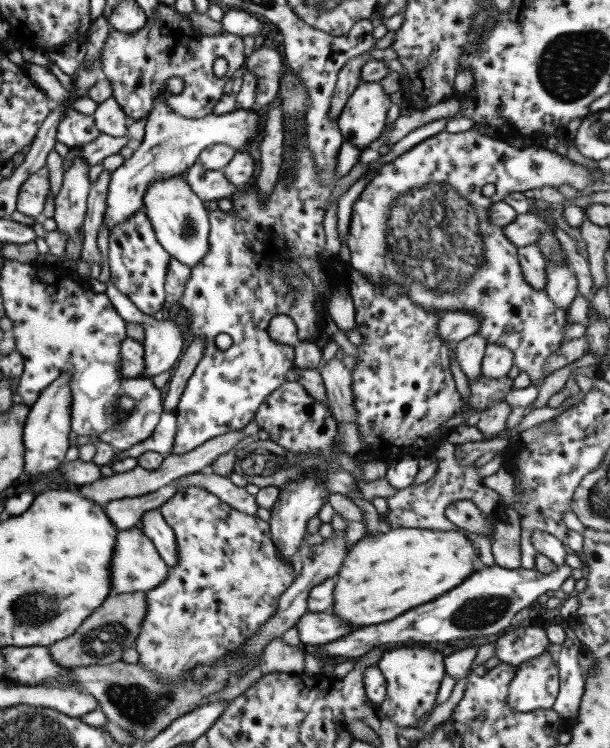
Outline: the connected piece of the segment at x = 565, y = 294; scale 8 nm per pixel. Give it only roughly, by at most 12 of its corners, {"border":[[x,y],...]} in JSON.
{"border":[[546,262],[545,294],[567,309],[577,294],[566,264]]}

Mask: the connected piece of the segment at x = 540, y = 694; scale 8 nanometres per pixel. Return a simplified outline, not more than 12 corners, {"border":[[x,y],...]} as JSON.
{"border":[[552,651],[520,662],[505,698],[547,711],[558,694]]}

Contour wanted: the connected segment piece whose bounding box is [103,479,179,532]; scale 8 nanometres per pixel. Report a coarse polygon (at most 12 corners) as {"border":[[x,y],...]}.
{"border":[[177,479],[153,492],[103,504],[117,532],[137,526],[179,492]]}

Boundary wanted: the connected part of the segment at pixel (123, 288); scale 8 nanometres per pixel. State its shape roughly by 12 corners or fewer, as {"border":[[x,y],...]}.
{"border":[[141,208],[108,237],[109,281],[143,314],[165,307],[170,257]]}

